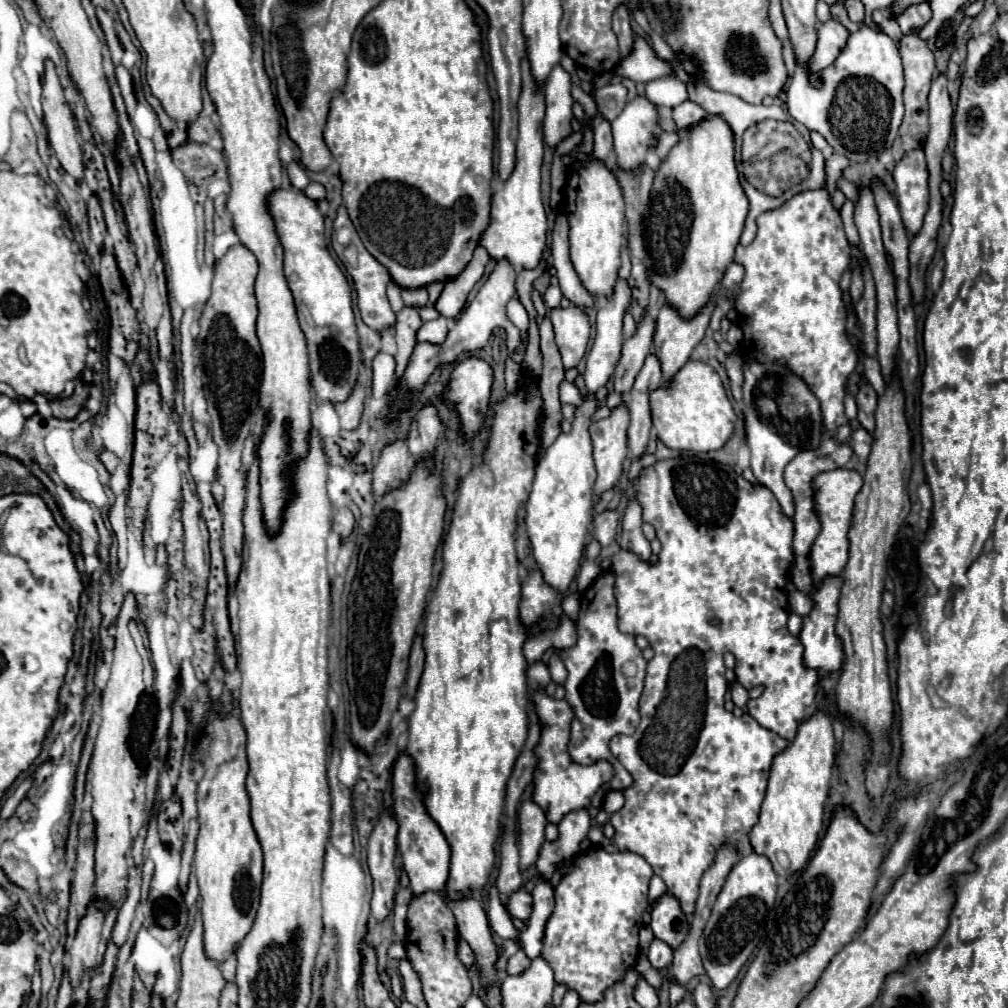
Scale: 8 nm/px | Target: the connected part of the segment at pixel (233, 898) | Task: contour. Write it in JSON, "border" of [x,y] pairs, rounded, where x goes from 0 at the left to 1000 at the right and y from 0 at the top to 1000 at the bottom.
{"border":[[[221,681],[221,688],[213,696],[219,698],[219,702],[215,704],[215,712],[205,720],[203,768],[195,778],[195,813],[199,823],[195,829],[193,859],[199,883],[203,946],[211,952],[219,952],[219,946],[239,935],[251,919],[261,871],[261,845],[251,817],[247,815],[247,790],[243,788],[243,772],[247,766],[243,722],[241,716],[231,710],[233,698],[225,681]]]}

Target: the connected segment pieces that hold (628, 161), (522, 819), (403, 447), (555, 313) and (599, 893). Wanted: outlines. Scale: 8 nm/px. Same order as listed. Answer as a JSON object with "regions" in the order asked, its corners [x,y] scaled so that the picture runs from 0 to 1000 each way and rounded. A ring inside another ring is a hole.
{"regions":[[[[628,97],[620,107],[618,111],[606,121],[606,127],[608,127],[608,137],[610,137],[610,153],[612,153],[612,161],[618,165],[618,167],[632,167],[634,163],[640,161],[640,155],[642,155],[642,147],[646,145],[648,137],[652,135],[654,141],[652,141],[652,147],[650,151],[660,157],[662,151],[668,147],[668,143],[672,141],[672,133],[670,131],[660,131],[654,123],[652,123],[654,115],[652,115],[652,109],[650,105],[642,99],[642,97]]],[[[519,796],[515,802],[515,847],[517,861],[527,861],[533,855],[537,837],[541,835],[541,806],[531,796]]],[[[402,437],[384,440],[370,466],[370,488],[374,492],[380,492],[382,488],[398,482],[398,478],[402,478],[408,470],[410,462],[410,450],[406,450]]],[[[555,304],[545,310],[545,315],[553,331],[553,345],[557,347],[561,365],[572,363],[582,347],[586,331],[582,310],[574,304],[564,304],[564,306]]],[[[586,841],[586,845],[576,845],[566,863],[557,871],[551,881],[551,903],[541,917],[539,942],[537,950],[545,954],[551,964],[551,976],[561,976],[564,982],[570,982],[576,994],[596,994],[600,982],[620,970],[624,958],[630,956],[634,946],[632,925],[636,917],[636,905],[642,901],[642,883],[648,863],[644,857],[628,845],[608,845],[604,847],[598,841]]]]}

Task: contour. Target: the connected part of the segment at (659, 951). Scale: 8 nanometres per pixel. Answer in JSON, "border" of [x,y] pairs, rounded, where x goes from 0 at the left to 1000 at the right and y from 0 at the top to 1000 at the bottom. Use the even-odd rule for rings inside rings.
{"border":[[[648,933],[646,940],[642,944],[642,950],[644,950],[648,960],[660,962],[666,956],[666,952],[668,952],[668,940],[660,938],[660,935],[656,935],[656,933]]]}

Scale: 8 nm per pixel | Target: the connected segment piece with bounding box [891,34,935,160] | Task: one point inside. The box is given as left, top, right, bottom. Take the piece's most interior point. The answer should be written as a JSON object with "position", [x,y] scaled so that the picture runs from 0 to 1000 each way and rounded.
{"position":[911,61]}

